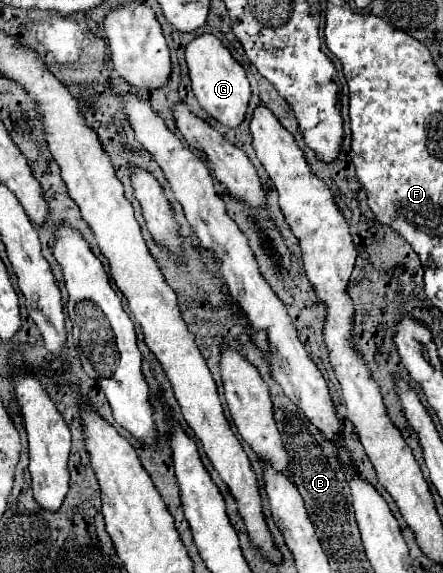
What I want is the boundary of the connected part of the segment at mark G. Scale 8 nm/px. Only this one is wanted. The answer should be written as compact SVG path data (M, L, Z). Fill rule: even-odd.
M202 33L194 37L186 47L186 63L190 71L192 91L202 105L202 109L226 127L238 127L244 119L248 101L250 101L250 83L242 65L230 55L228 47L214 35Z

